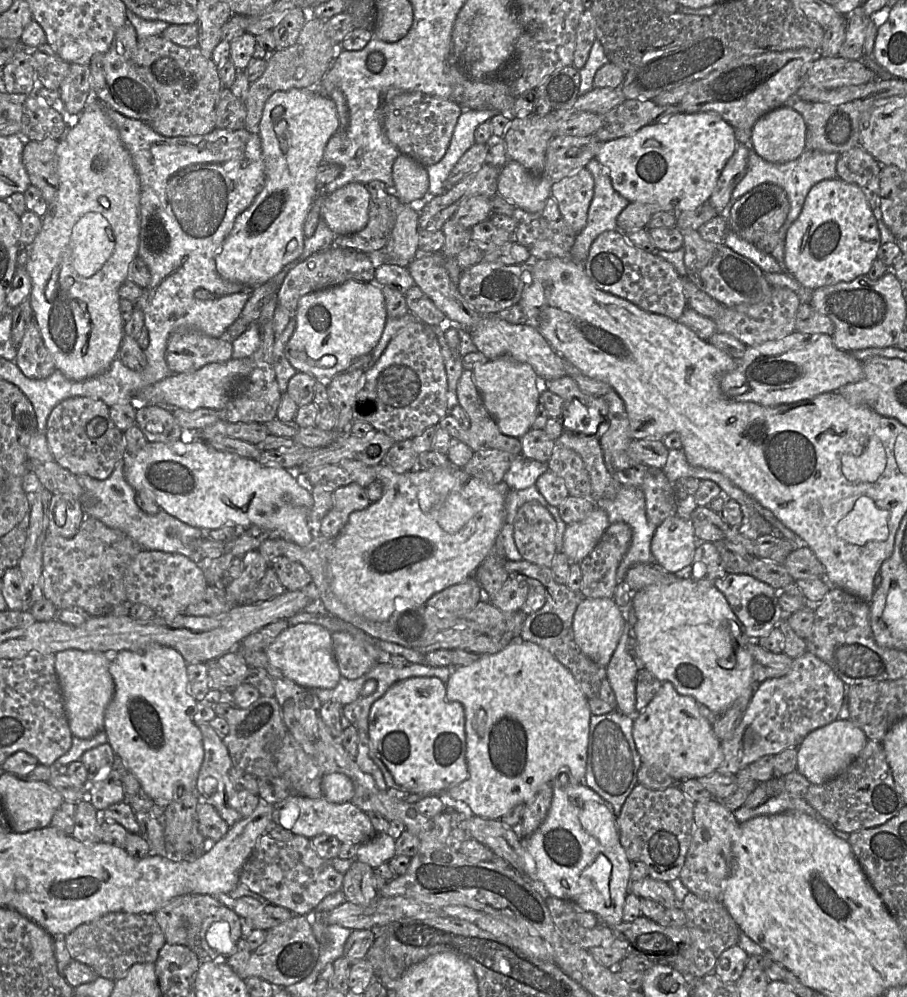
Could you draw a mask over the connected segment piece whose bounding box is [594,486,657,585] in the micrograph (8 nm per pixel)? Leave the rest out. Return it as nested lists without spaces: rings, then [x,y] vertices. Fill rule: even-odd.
[[[622,486],[614,498],[594,502],[607,513],[610,524],[624,522],[632,530],[631,545],[617,569],[617,585],[624,581],[628,569],[633,565],[656,563],[651,552],[651,541],[657,527],[647,519],[645,495],[640,488]]]

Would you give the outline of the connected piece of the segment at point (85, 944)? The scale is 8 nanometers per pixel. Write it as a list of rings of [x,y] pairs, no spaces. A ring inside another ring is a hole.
[[[112,912],[76,927],[64,936],[71,957],[90,966],[99,976],[116,981],[135,963],[155,963],[166,943],[153,913]]]

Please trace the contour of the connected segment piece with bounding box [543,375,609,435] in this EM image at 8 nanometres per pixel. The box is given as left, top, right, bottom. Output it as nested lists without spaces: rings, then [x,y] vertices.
[[[568,375],[543,381],[543,389],[550,390],[564,400],[561,417],[565,431],[595,435],[600,424],[607,419],[609,407],[606,400],[582,391]]]

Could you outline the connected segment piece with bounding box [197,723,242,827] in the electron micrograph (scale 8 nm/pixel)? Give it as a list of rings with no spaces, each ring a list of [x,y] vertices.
[[[209,723],[200,724],[200,731],[203,740],[204,759],[197,778],[197,791],[198,793],[204,794],[205,797],[199,797],[199,804],[211,804],[221,818],[231,827],[242,819],[239,812],[237,791],[233,787],[229,773],[233,767],[233,763],[223,738]]]

